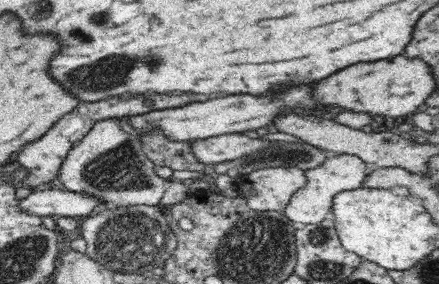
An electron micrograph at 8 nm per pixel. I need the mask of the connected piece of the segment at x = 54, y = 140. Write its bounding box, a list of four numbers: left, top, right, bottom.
[16,95,192,190]

